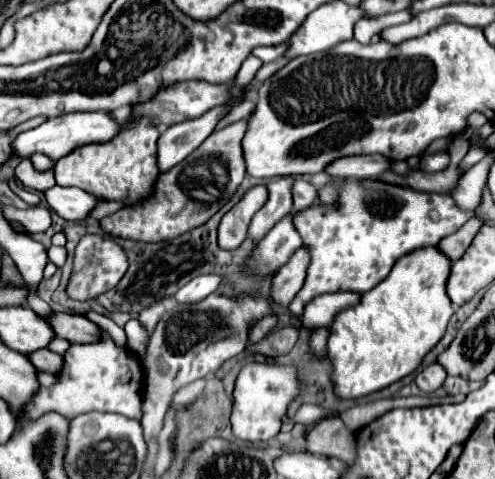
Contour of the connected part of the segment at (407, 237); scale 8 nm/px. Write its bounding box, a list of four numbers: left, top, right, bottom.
[290,179,474,315]

